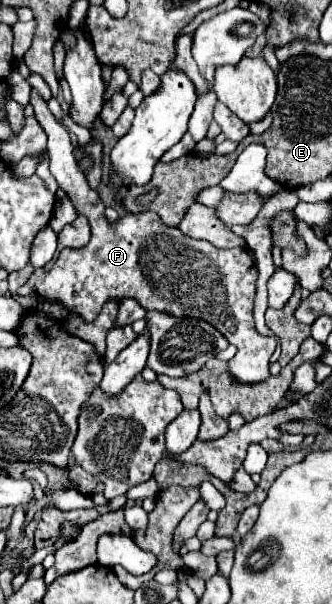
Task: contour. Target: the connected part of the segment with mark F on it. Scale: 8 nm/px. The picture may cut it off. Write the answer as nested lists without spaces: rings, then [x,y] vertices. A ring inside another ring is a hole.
[[[32,90],[30,104],[34,106],[36,120],[40,122],[40,126],[48,134],[50,172],[56,178],[58,186],[70,194],[70,200],[74,202],[78,212],[88,218],[90,228],[92,228],[92,238],[80,250],[62,250],[50,270],[36,268],[34,274],[30,276],[30,280],[18,292],[20,294],[36,292],[48,300],[60,300],[62,304],[66,304],[70,308],[70,312],[80,314],[88,322],[92,322],[100,314],[102,304],[106,300],[122,300],[122,298],[136,298],[146,310],[158,310],[158,312],[166,312],[166,314],[172,314],[178,318],[180,316],[202,318],[202,320],[210,322],[214,328],[218,328],[226,336],[226,340],[238,348],[238,354],[228,364],[230,374],[238,382],[262,382],[262,380],[266,380],[270,376],[268,368],[270,368],[270,356],[274,354],[274,348],[276,348],[276,340],[262,336],[254,328],[252,308],[254,308],[254,292],[256,292],[258,272],[256,272],[256,266],[254,266],[252,258],[248,256],[248,252],[244,248],[224,250],[224,248],[216,248],[214,244],[210,244],[206,240],[194,240],[194,238],[182,234],[178,228],[168,228],[158,218],[158,214],[154,214],[154,212],[124,214],[114,224],[110,224],[104,216],[104,208],[106,208],[104,202],[100,200],[96,190],[92,190],[88,186],[86,176],[82,176],[78,164],[76,164],[74,148],[70,144],[68,130],[54,118],[54,114],[48,110],[46,100],[42,100],[40,94],[36,94],[34,90]]]

